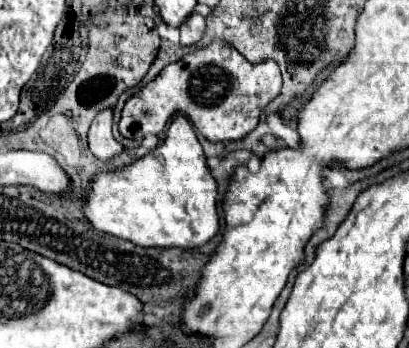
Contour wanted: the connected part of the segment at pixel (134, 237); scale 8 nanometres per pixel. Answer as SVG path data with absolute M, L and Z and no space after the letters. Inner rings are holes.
M179 115L169 125L167 137L161 147L155 147L145 157L121 169L95 173L95 177L91 179L91 187L83 197L83 217L91 223L91 227L95 227L95 231L121 237L141 247L189 249L205 245L219 231L215 197L217 197L217 183L209 173L201 143L197 141L191 123L183 115Z

